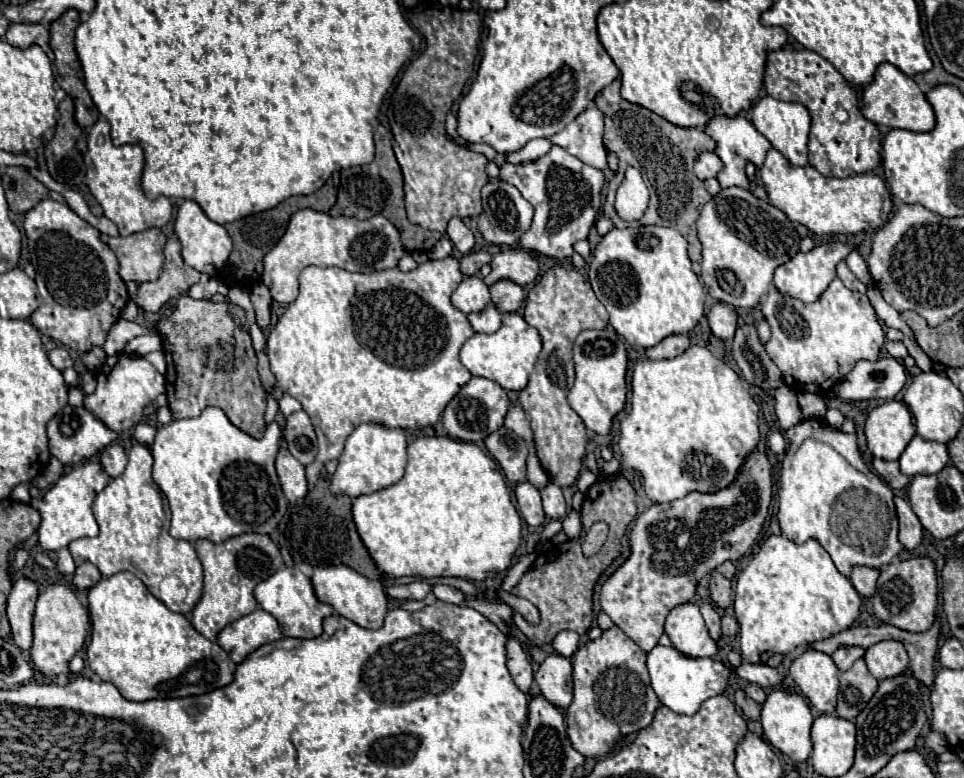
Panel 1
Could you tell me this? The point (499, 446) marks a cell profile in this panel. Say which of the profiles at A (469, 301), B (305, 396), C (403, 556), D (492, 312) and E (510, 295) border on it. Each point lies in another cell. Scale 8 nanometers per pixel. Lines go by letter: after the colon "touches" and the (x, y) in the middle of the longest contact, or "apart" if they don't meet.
A: apart
B: apart
C: touches (497, 464)
D: apart
E: apart

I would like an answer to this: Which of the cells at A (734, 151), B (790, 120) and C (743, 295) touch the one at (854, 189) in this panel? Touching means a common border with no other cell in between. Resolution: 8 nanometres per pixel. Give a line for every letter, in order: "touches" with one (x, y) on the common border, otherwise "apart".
A: touches (765, 158)
B: touches (788, 159)
C: touches (782, 211)

